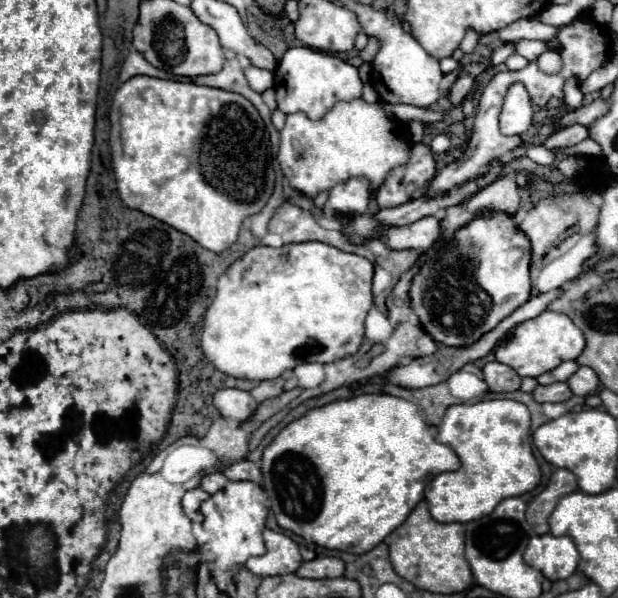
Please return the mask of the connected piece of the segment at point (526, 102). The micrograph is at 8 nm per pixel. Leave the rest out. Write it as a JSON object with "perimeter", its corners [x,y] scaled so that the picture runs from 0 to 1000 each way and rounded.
{"perimeter":[[[832,139],[822,149],[819,172],[809,189],[809,222],[812,226],[848,226],[861,209],[861,172],[848,142]]]}

